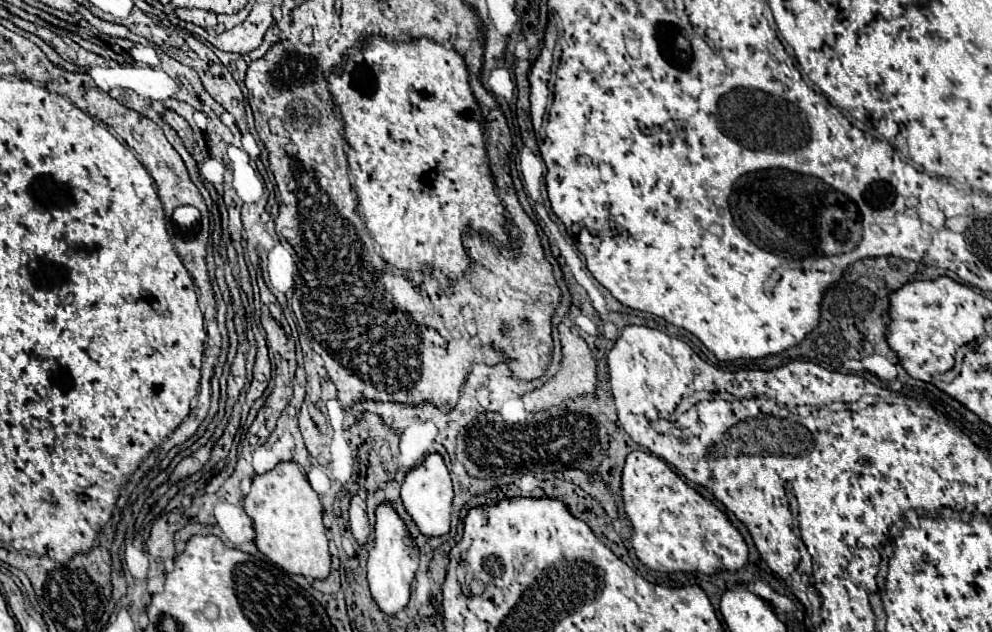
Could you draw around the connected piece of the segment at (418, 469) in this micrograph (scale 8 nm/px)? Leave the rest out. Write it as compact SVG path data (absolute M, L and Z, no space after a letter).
M429 453L423 463L415 465L413 469L407 471L405 481L401 485L401 497L405 509L411 513L413 521L421 529L423 535L433 537L433 535L445 535L449 531L449 521L451 521L451 501L453 501L453 485L451 485L451 475L449 469L439 453Z

